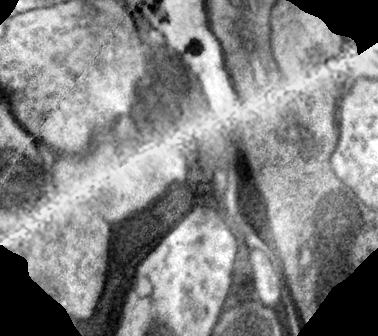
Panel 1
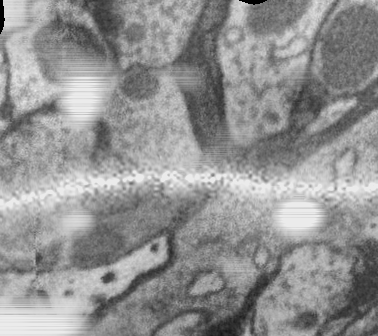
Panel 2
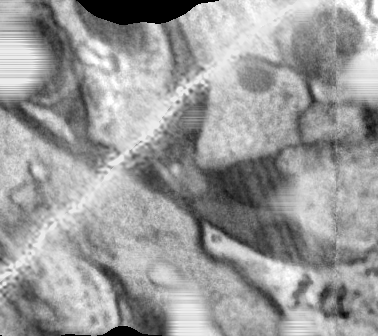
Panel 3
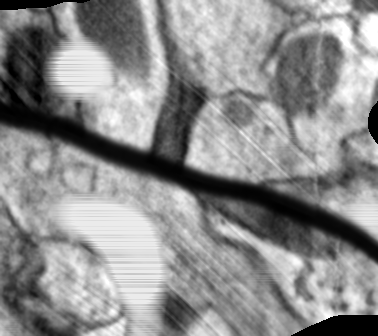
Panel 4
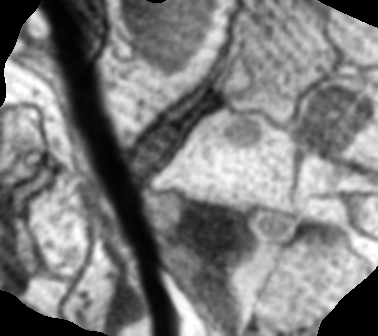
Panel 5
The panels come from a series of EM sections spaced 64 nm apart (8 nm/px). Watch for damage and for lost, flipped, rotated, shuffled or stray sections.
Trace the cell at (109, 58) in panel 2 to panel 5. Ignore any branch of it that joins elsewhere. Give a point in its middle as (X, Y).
(352, 121)

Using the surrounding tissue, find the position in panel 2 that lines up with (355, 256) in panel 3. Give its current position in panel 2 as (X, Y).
(16, 265)

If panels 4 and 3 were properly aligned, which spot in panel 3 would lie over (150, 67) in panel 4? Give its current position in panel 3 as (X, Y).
(153, 52)

